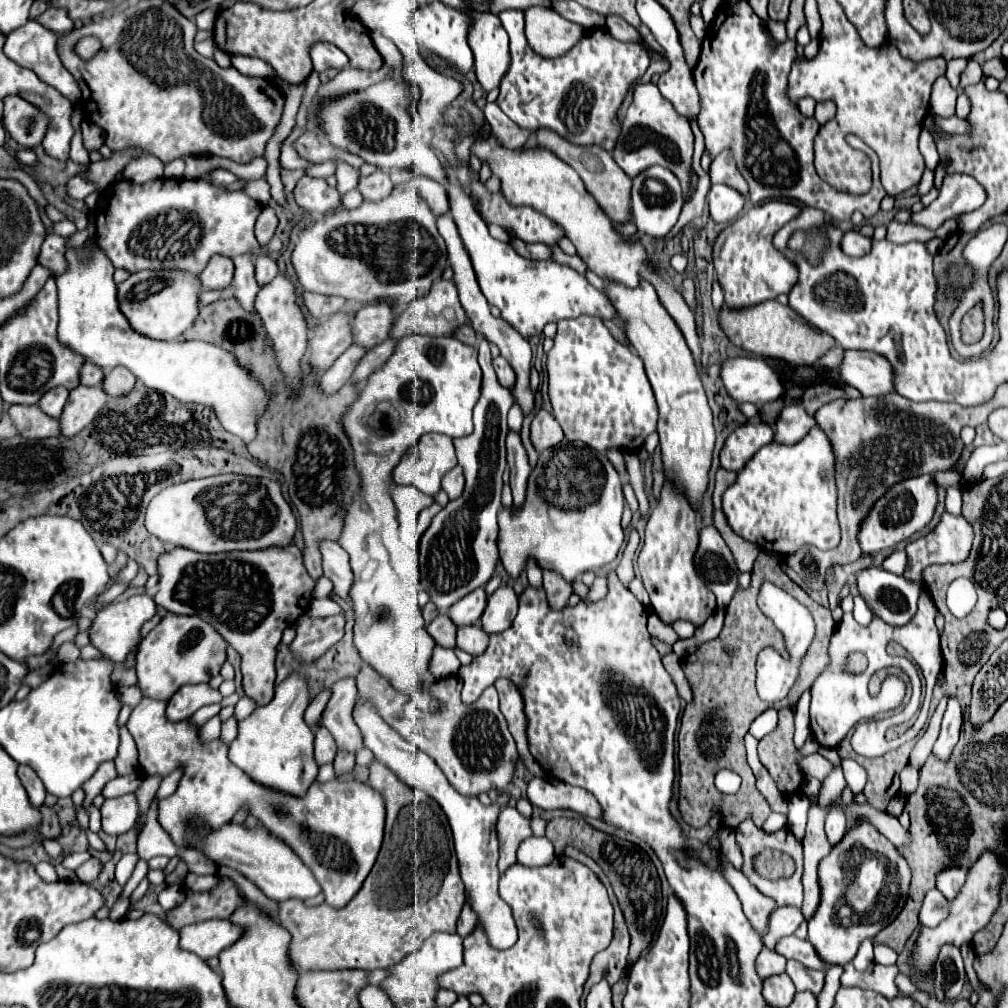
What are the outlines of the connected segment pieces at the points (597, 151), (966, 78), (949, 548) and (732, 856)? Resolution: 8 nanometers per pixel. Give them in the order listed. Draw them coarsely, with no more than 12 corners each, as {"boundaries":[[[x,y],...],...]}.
{"boundaries":[[[539,129],[615,223],[631,221],[631,179],[599,145]],[[969,59],[959,87],[983,79],[981,65]],[[943,513],[933,533],[907,545],[907,573],[969,557],[973,527]],[[720,825],[717,836],[724,856],[736,869],[743,857],[733,829]]]}

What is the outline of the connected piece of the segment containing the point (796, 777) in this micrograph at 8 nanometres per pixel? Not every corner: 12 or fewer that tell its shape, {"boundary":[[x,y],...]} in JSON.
{"boundary":[[779,709],[775,731],[759,741],[759,759],[791,795],[803,773],[793,745],[793,713]]}

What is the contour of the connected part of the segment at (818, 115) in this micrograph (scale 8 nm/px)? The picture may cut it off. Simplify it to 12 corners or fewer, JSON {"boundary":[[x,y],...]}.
{"boundary":[[833,101],[817,103],[815,119],[823,125],[835,115]]}

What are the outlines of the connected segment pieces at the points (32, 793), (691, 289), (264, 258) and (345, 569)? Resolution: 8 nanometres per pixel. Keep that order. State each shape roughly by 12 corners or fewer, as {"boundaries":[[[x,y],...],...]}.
{"boundaries":[[[19,767],[21,783],[33,807],[45,799],[43,781],[27,767]],[[685,277],[681,295],[685,303],[695,309],[695,281]],[[267,253],[255,261],[259,285],[269,283],[279,273],[277,261]],[[323,541],[325,577],[335,595],[351,603],[353,571],[339,543]]]}

